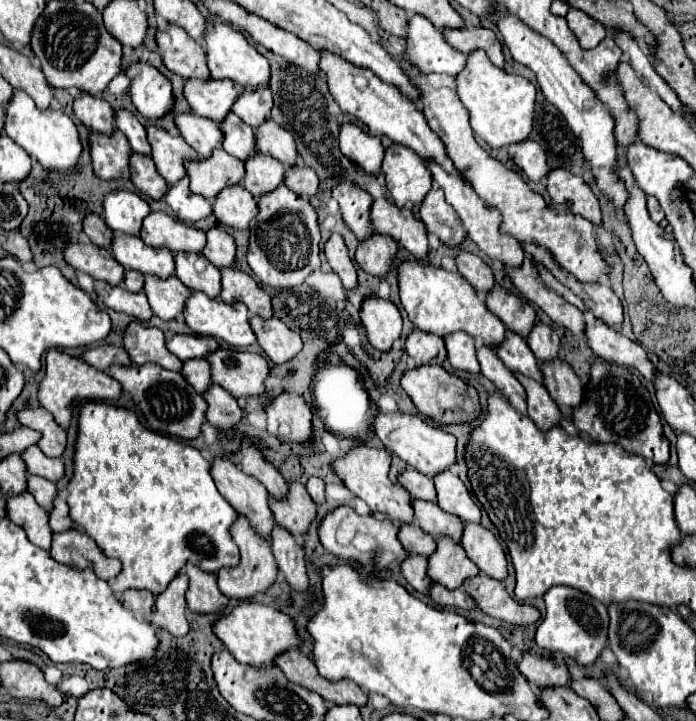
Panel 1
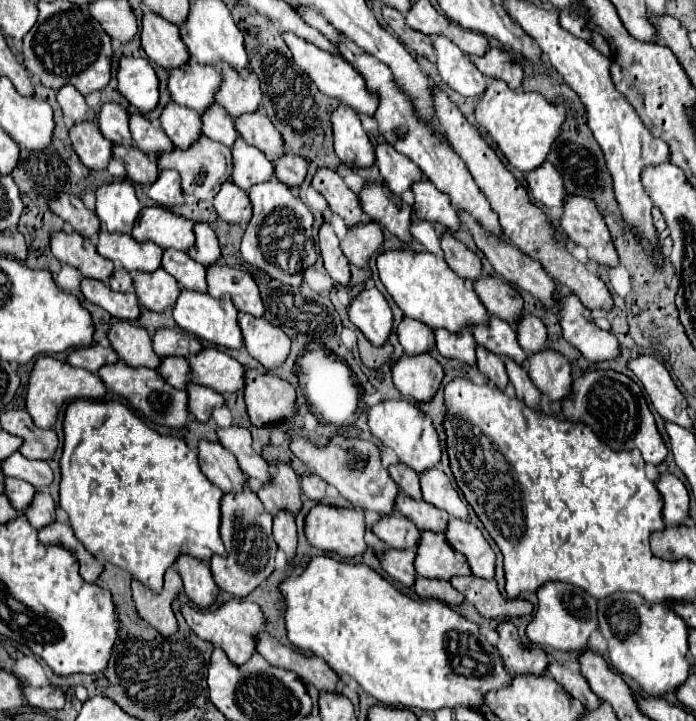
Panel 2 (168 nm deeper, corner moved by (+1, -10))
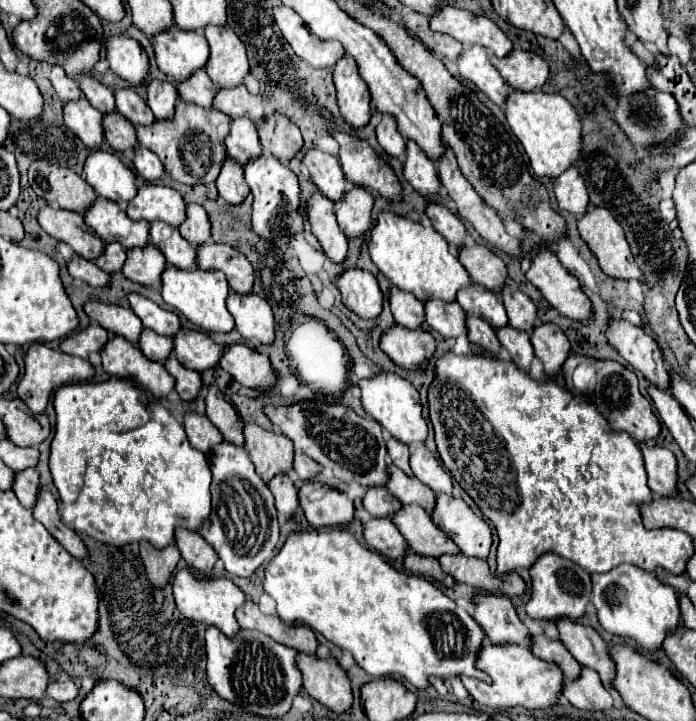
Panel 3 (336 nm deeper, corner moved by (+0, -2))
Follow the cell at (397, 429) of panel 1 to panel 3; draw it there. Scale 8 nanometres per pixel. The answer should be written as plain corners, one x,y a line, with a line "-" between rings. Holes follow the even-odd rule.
378,373
368,381
360,381
358,385
362,389
364,411
372,419
376,419
384,429
388,429
394,439
398,439
398,441
402,441
406,445
426,441
428,425
426,425
426,419
422,415
420,397
418,397
418,391
406,379
402,379
402,377
394,375
394,373

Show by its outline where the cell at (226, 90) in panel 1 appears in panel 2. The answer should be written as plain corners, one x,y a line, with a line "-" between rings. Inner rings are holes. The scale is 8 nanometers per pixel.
189,59
183,69
169,69
167,89
175,103
203,113
213,103
219,83
221,73
215,67
203,67

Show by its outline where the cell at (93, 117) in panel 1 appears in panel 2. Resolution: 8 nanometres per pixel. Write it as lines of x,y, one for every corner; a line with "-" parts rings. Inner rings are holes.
65,85
63,89
57,91
57,101
63,109
63,115
69,123
77,123
77,121
95,121
95,109
91,109
85,103
85,97
73,87
73,85

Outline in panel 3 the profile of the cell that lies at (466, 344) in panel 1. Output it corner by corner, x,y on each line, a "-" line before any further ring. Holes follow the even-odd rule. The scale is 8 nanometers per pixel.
428,301
426,303
426,323
446,339
456,339
466,335
466,315
458,303
440,303

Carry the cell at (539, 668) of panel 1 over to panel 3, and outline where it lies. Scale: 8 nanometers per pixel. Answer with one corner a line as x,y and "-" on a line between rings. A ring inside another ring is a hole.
476,595
474,617
492,645
530,645
530,631
518,619
512,601
504,595

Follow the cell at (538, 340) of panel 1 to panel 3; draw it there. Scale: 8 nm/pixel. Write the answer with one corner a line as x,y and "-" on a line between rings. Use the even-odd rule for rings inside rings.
508,283
502,291
502,301
508,311
510,327
516,327
518,331
530,333
536,323
536,305
528,295
524,295
516,285

